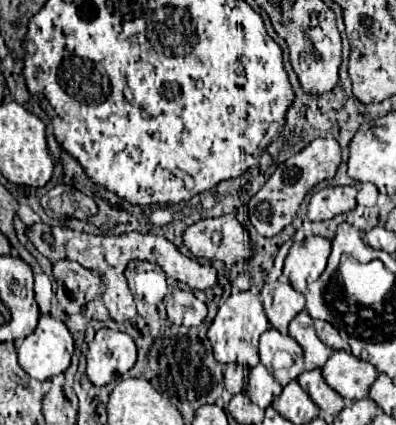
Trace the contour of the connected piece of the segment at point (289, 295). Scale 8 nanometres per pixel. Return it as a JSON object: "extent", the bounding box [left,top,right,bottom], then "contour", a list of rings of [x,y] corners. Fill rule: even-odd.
{"extent":[260,280,304,334],"contour":[[[276,280],[272,284],[266,284],[260,292],[260,300],[264,304],[266,316],[278,332],[286,334],[290,320],[304,310],[304,296],[296,292],[286,280]]]}

